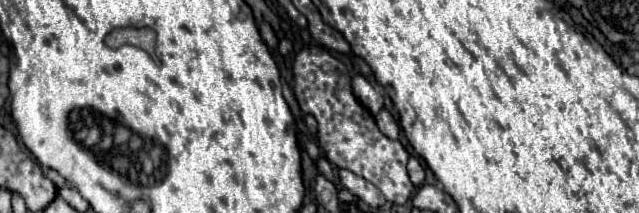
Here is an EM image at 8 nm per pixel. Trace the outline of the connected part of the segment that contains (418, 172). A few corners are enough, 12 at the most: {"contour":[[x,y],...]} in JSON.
{"contour":[[409,156],[407,172],[415,186],[425,171],[415,156]]}

